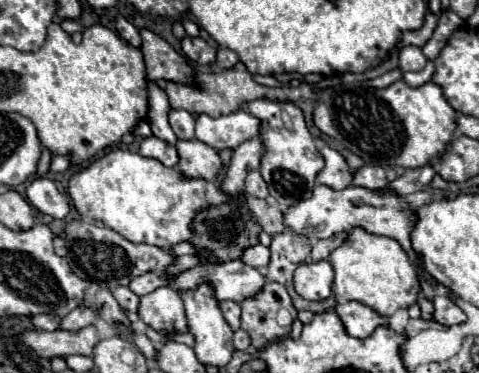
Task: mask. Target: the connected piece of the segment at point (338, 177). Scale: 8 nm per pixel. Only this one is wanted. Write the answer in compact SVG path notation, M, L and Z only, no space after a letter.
M324 145L320 149L324 161L326 161L326 167L318 173L316 177L316 183L320 185L328 185L332 189L346 189L350 183L352 183L352 173L348 169L348 163L346 159L332 147Z

